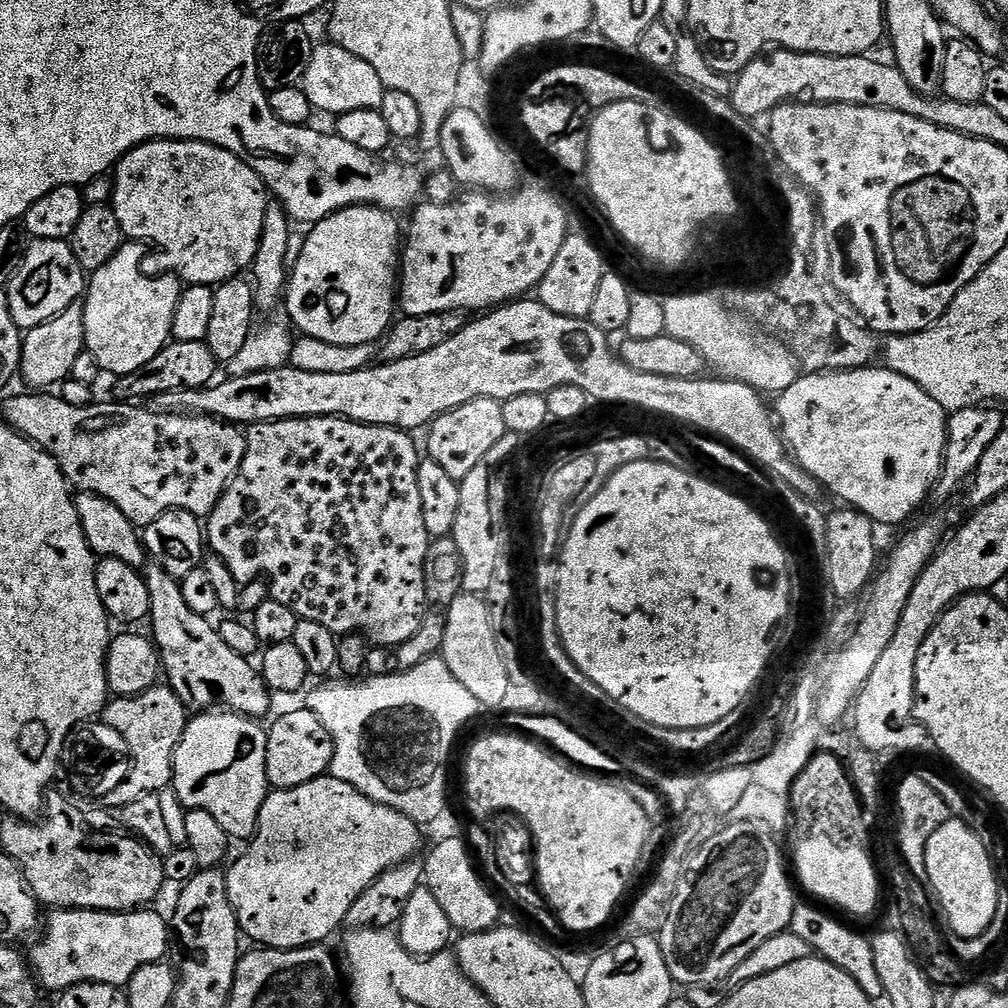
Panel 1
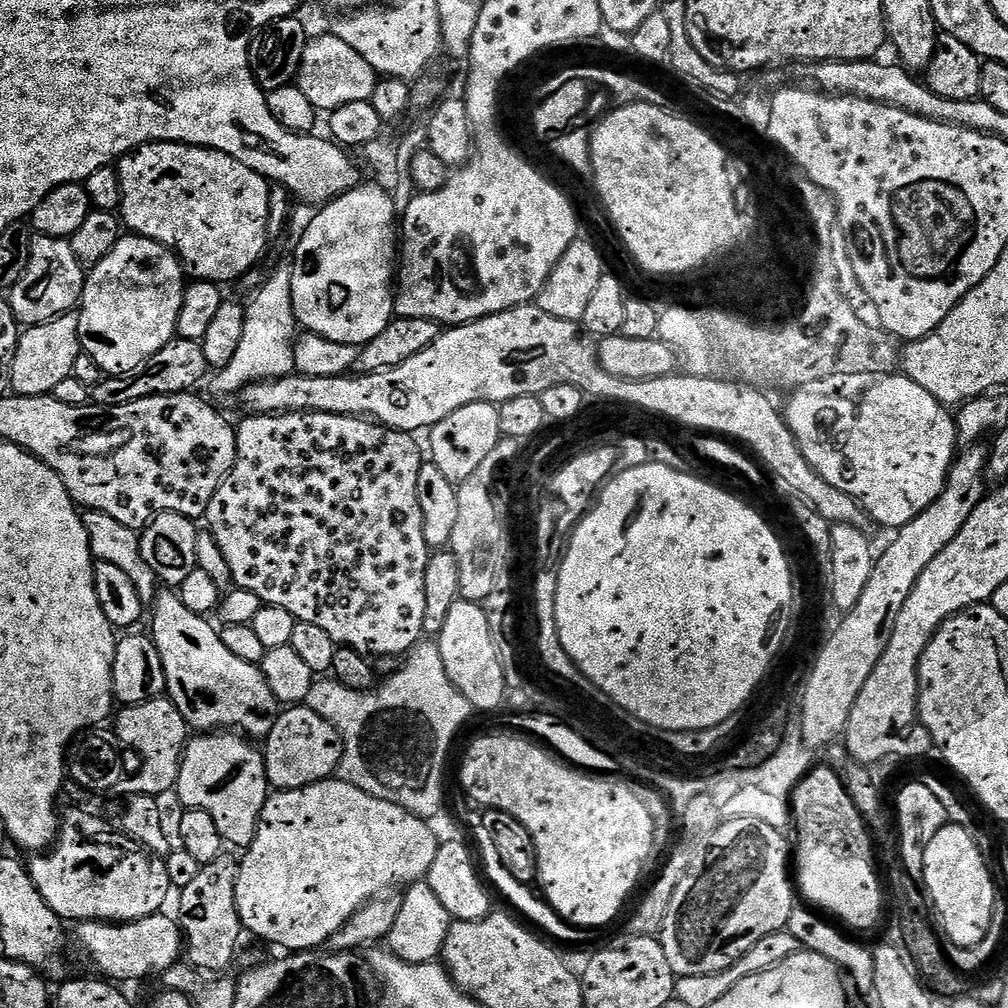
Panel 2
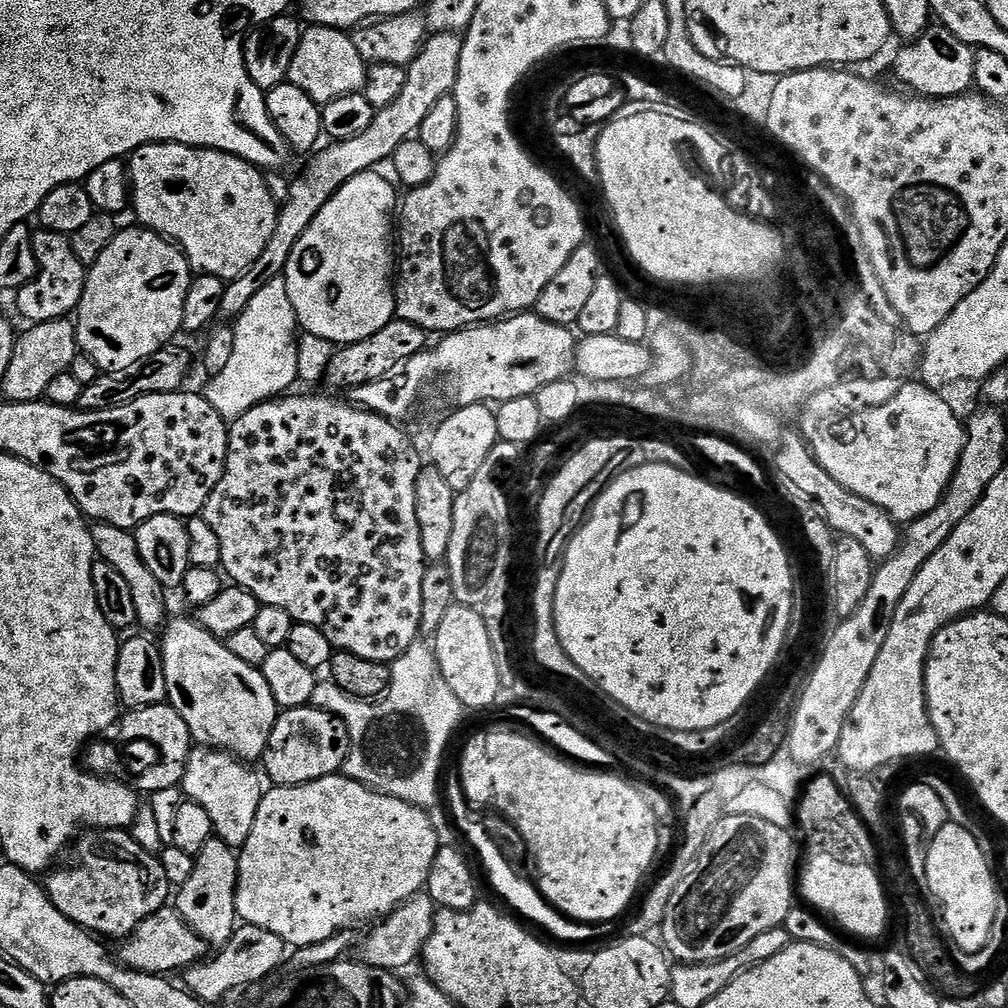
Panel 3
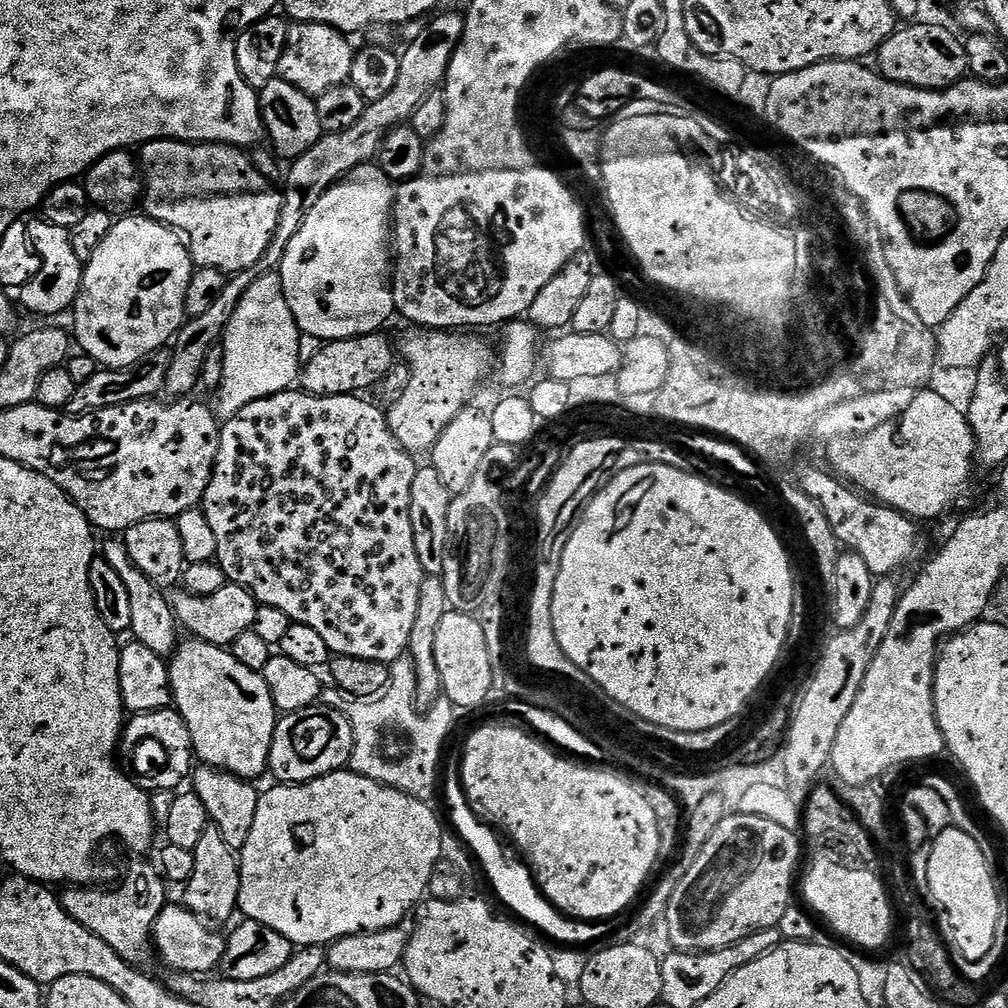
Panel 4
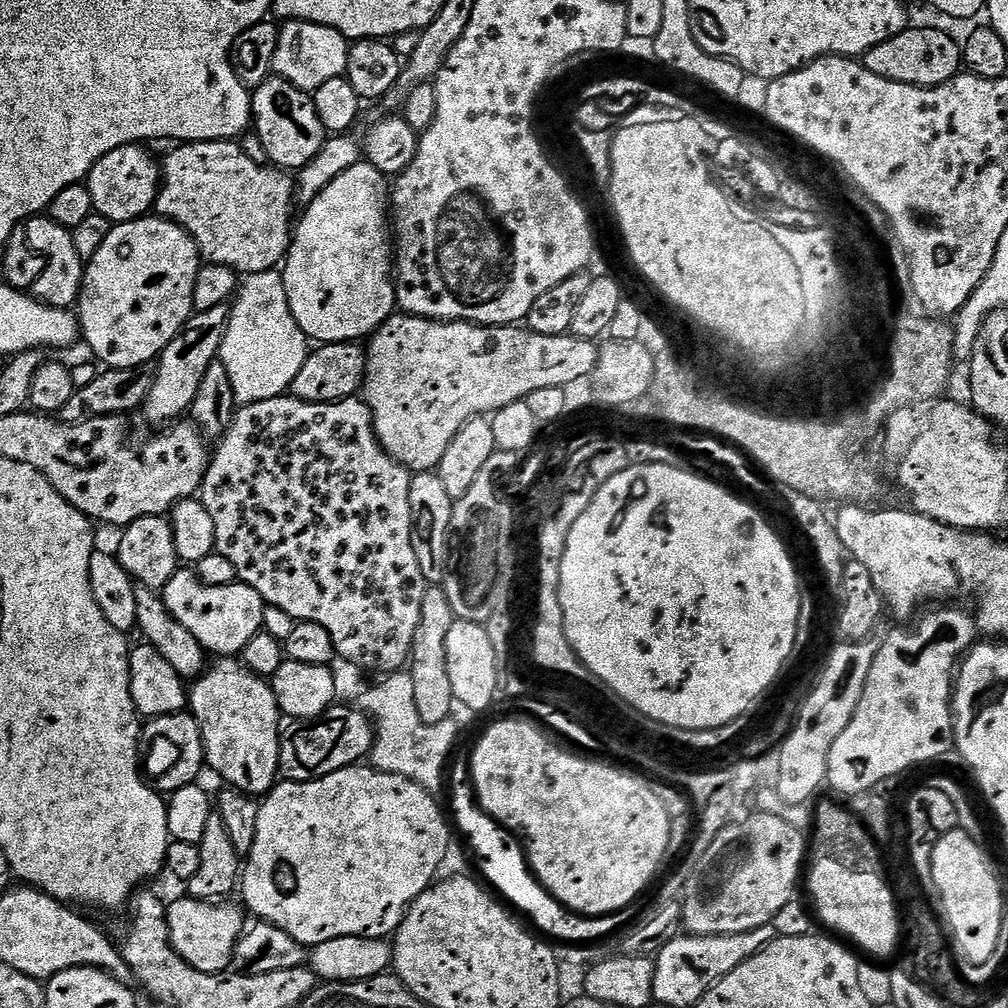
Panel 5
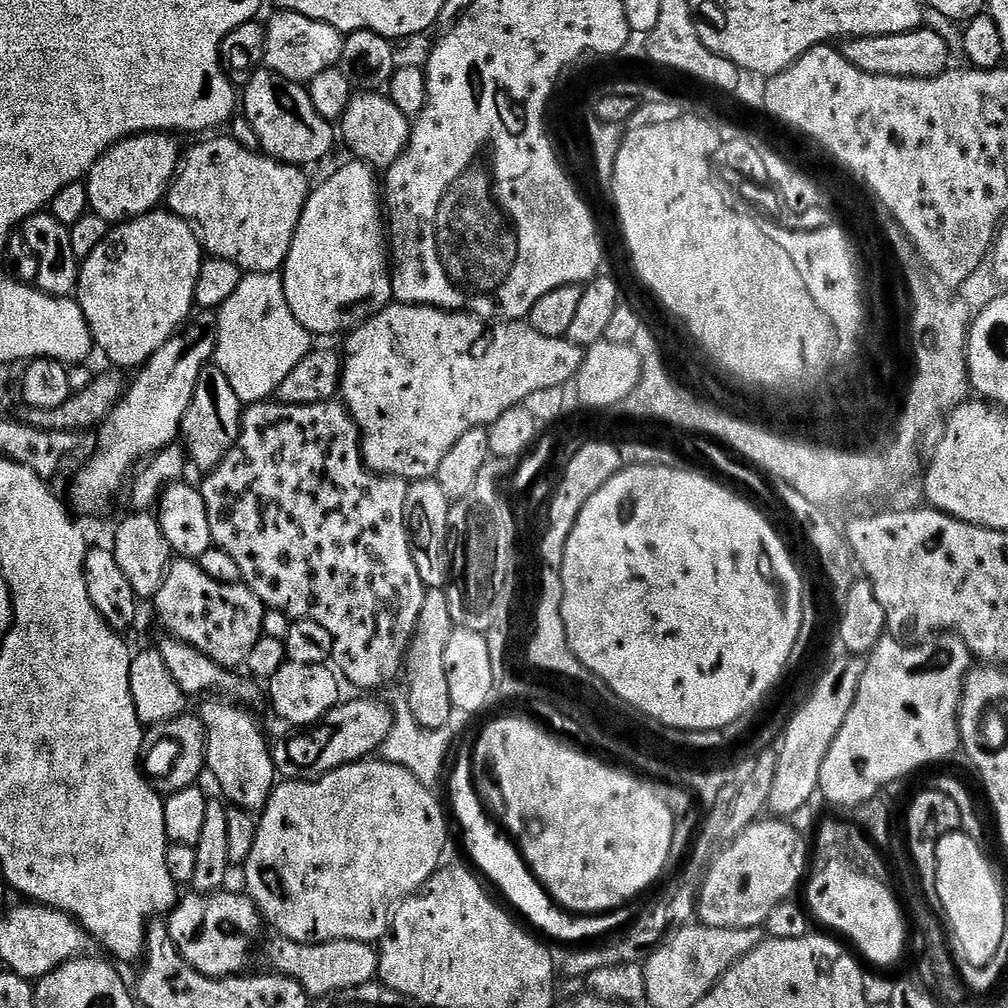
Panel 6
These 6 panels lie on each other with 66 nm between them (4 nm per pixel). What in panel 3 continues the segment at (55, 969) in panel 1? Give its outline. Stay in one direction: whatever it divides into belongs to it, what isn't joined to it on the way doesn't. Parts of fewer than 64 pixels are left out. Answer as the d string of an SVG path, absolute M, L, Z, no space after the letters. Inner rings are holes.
M172 906L160 908L153 916L146 918L146 922L142 922L135 928L132 935L127 937L119 948L118 960L125 968L153 974L173 974L172 972L176 971L179 973L192 964L203 961L206 956L204 939L180 917L180 913Z

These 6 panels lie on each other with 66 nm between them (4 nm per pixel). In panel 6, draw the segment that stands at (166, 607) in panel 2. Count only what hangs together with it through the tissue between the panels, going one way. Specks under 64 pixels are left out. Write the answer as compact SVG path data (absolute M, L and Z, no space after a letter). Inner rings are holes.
M210 698L201 704L198 715L204 726L204 758L207 771L212 771L220 787L219 795L233 808L253 814L263 812L278 783L270 740L264 737L249 709L220 698Z

